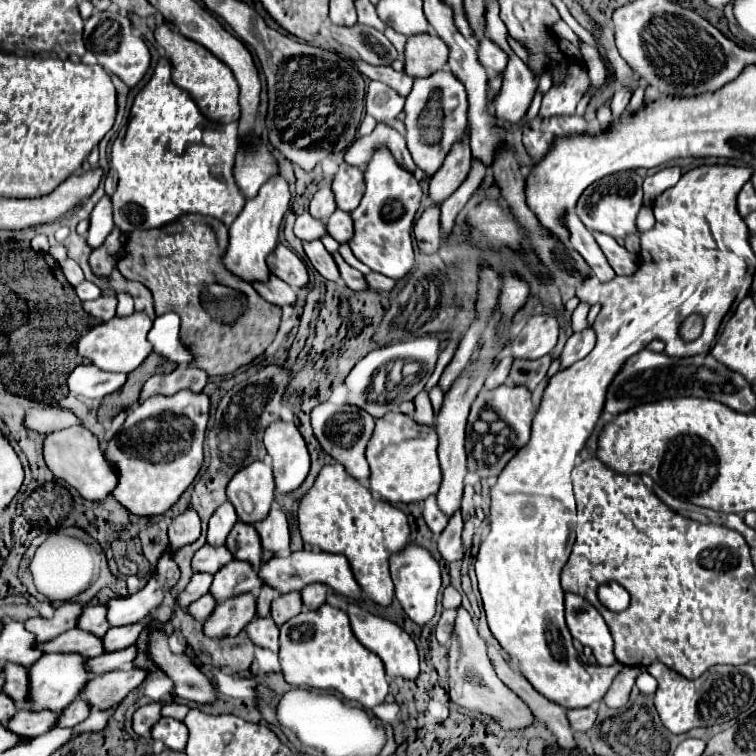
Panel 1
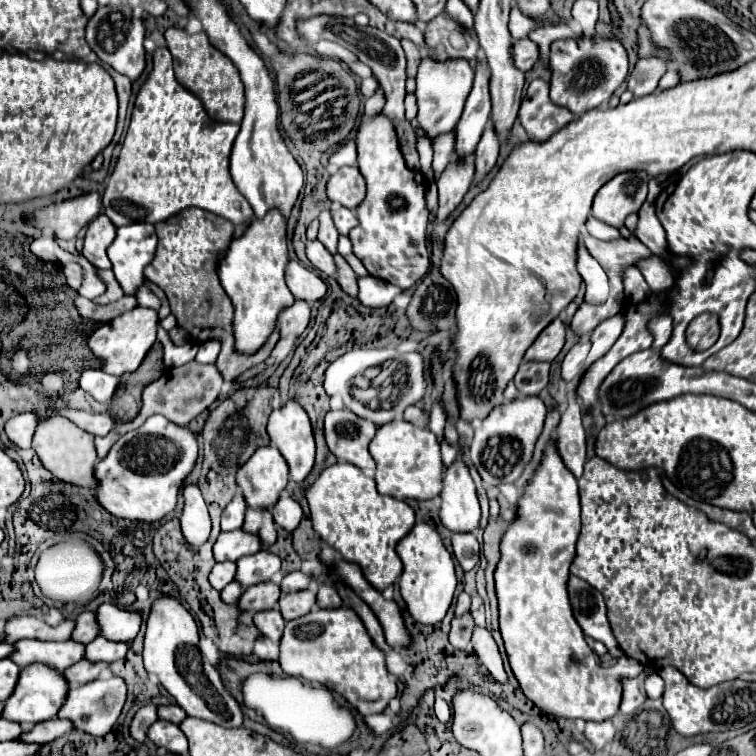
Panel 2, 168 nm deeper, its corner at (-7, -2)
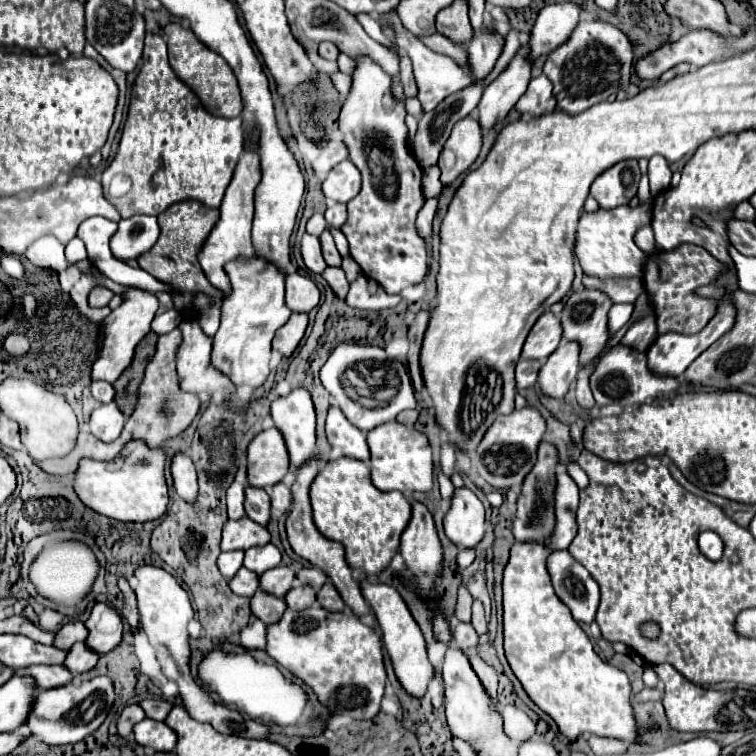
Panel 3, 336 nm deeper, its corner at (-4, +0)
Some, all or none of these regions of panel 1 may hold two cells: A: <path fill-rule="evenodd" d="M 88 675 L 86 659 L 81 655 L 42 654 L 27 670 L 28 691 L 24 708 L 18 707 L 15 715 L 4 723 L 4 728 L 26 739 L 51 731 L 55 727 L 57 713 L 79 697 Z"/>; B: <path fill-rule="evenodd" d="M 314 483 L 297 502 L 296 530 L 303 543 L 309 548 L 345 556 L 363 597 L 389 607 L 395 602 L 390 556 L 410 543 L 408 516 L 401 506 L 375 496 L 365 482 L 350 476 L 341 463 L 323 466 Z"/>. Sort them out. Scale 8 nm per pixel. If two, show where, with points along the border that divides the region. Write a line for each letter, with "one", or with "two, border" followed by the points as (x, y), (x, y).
A: two, border (24, 707), (30, 711), (50, 710), (56, 714)
B: one

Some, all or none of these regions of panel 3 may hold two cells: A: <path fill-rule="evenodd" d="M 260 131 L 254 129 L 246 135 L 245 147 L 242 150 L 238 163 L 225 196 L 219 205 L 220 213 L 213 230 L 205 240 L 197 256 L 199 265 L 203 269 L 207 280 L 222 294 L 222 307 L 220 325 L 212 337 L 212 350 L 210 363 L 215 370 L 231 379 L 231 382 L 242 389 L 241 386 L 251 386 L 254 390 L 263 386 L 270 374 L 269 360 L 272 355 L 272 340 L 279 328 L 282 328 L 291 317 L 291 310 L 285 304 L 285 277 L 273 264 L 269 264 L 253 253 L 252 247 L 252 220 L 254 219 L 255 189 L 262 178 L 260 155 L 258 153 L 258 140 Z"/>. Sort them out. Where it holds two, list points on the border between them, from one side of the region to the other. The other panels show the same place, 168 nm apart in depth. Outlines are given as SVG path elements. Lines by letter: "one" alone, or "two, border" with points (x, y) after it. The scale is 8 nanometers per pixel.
A: two, border (254, 257), (238, 258), (225, 265), (224, 270), (230, 281), (231, 291), (222, 299)

